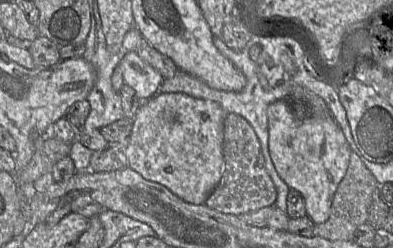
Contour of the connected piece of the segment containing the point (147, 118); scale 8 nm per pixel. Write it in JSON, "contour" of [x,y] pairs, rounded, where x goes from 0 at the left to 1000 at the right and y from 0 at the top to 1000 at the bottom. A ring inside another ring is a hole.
{"contour":[[[405,375],[361,407],[336,484],[321,601],[323,669],[366,722],[425,754],[478,819],[519,823],[570,690],[575,460],[555,415],[471,375]]]}

